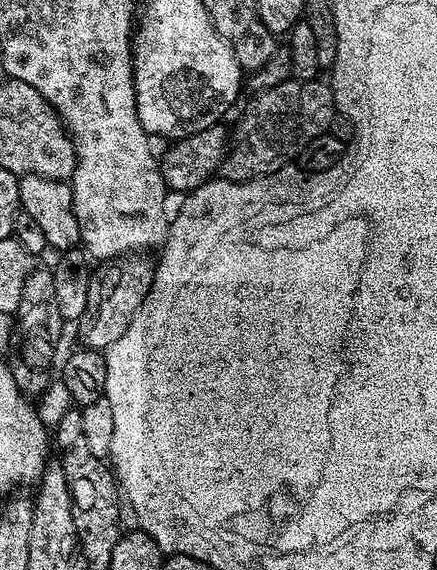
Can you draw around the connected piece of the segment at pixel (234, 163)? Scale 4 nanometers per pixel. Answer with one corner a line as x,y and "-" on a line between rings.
291,80
278,87
270,87
263,93
257,93
251,99
252,106
239,114
240,122
236,130
231,130
230,144
226,149
226,156
220,164
219,176
225,181
253,181
255,177
266,177
269,173
277,173
285,165
291,165
299,158
303,151
313,141
333,127
332,120
338,117
336,100
332,94
331,84
322,83
323,80
298,81

